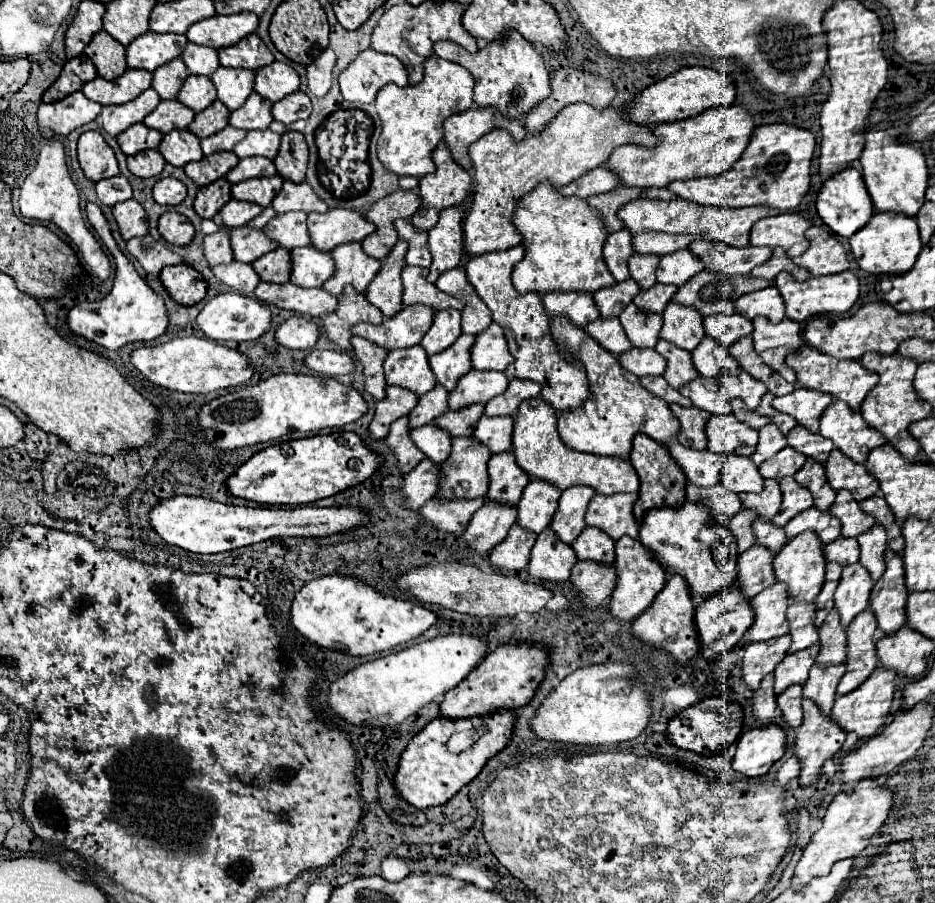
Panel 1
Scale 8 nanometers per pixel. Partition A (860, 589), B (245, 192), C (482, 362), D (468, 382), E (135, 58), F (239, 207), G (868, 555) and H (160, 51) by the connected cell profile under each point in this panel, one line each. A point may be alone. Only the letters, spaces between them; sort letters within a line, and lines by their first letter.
A
B
C
D
E H
F
G

